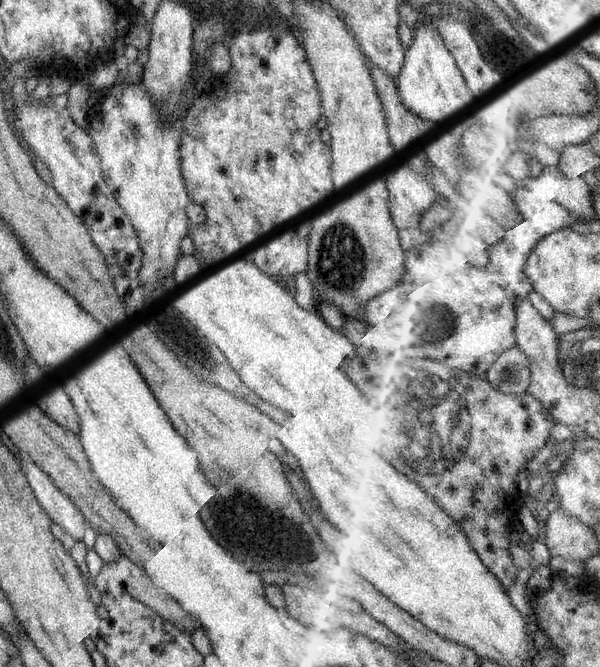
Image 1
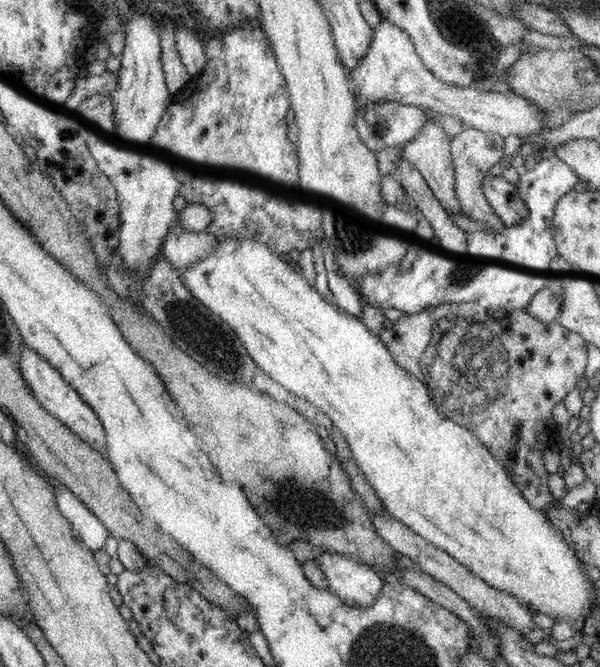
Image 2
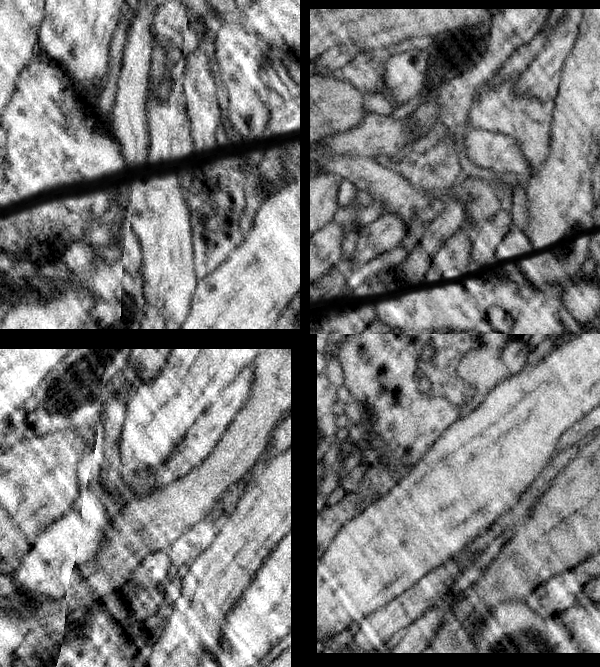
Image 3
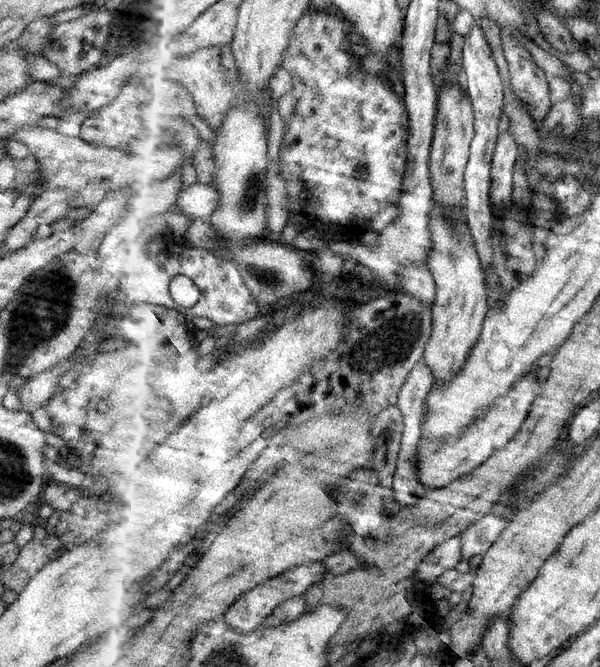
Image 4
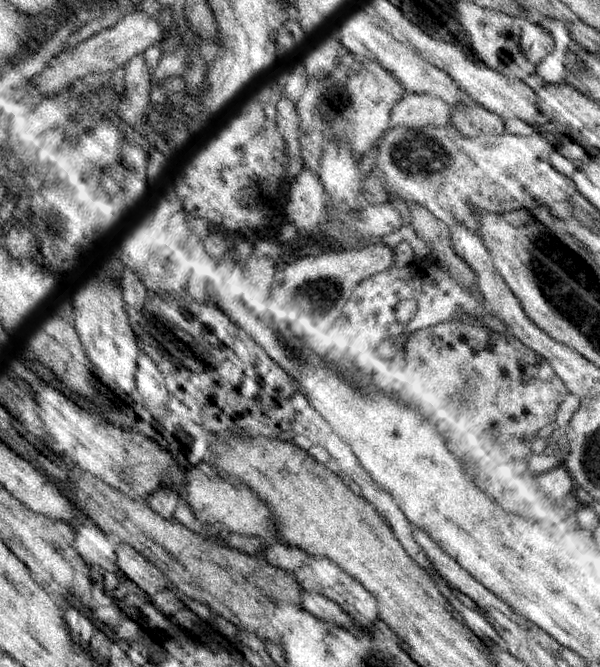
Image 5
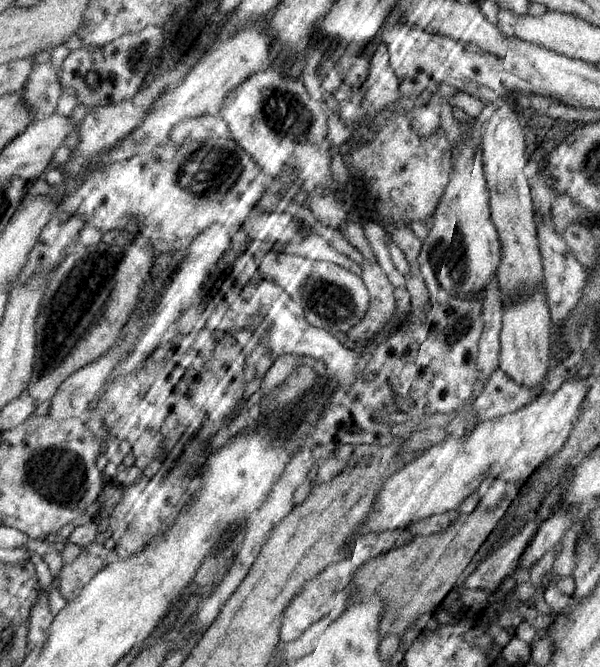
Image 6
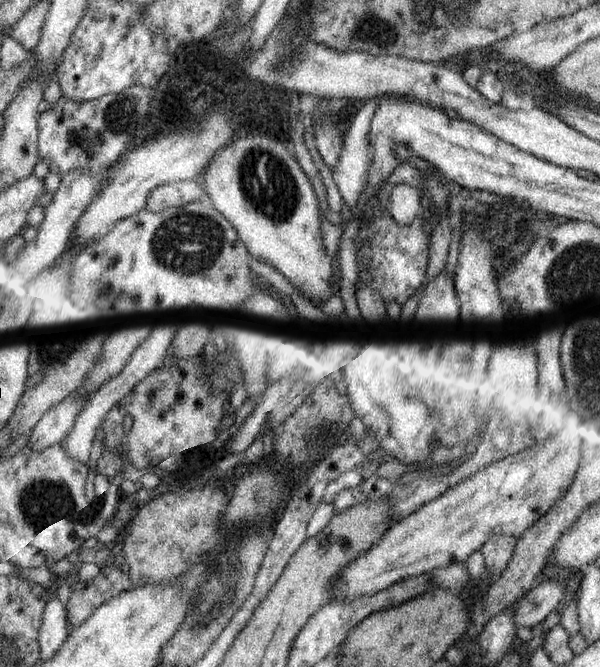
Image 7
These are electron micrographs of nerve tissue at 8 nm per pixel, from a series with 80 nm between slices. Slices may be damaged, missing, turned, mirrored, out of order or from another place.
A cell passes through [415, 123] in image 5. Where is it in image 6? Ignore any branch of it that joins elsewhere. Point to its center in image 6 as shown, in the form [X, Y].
[205, 127]

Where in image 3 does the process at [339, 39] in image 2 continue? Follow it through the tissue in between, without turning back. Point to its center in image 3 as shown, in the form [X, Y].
[542, 81]

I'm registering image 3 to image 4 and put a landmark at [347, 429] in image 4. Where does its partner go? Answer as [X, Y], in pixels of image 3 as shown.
[43, 469]

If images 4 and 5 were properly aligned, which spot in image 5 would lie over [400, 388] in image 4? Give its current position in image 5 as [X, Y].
[167, 389]

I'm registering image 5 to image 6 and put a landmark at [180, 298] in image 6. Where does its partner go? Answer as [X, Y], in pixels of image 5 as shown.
[465, 287]

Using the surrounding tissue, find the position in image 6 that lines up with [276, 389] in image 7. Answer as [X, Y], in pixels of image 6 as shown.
[286, 359]

